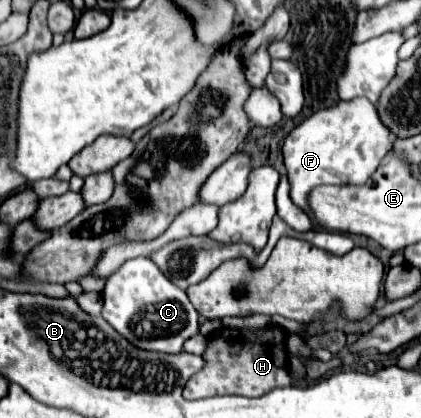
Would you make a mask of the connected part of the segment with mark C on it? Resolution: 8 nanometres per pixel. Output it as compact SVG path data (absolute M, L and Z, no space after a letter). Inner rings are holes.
M151 258L127 260L109 276L103 296L103 318L135 348L163 354L179 354L183 342L199 332L199 314L185 290L175 286Z

